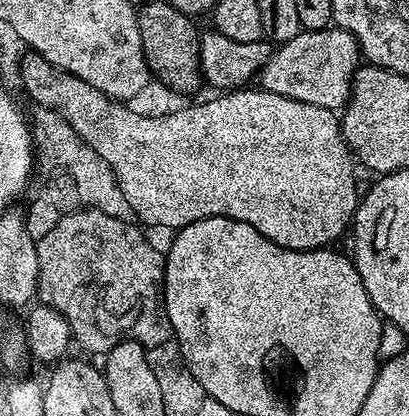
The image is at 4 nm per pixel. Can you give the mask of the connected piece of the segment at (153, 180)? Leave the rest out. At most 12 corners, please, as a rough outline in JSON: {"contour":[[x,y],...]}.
{"contour":[[35,53],[20,83],[131,214],[327,248],[356,217],[337,112],[237,89],[139,115]]}

